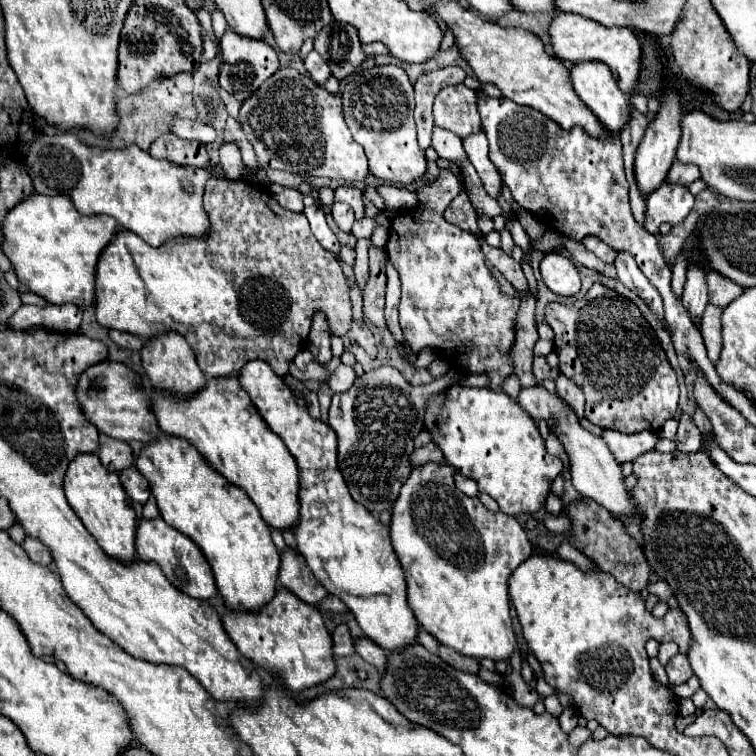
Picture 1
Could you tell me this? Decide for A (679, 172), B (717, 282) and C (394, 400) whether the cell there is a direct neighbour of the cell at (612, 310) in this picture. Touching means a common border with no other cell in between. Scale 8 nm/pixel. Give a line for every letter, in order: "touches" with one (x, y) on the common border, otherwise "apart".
A: apart
B: apart
C: apart

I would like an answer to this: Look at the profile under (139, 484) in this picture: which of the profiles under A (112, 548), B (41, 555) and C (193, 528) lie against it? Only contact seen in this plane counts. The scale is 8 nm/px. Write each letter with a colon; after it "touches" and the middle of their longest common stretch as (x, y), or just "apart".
A: touches (123, 487)
B: apart
C: touches (144, 477)

